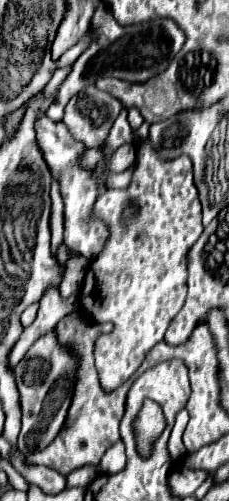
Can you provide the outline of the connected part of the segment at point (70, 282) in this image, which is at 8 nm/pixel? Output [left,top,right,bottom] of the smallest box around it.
[60,255,86,297]

